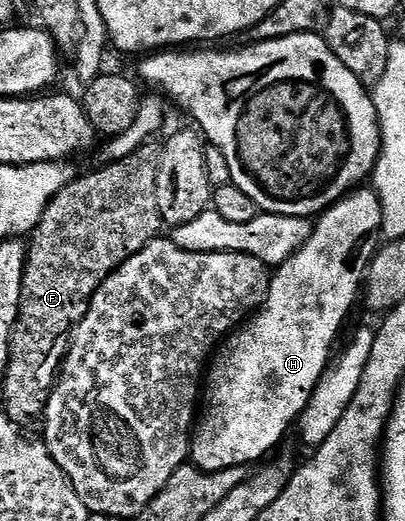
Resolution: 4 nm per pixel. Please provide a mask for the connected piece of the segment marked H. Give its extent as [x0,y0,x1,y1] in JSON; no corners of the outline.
[190,186,382,471]

